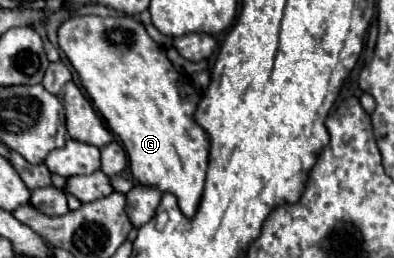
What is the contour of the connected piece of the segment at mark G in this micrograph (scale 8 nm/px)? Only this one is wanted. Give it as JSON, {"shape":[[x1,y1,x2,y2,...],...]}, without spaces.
{"shape":[[77,16,67,20,59,28,59,46,77,70,81,84,85,86,93,106,103,114,111,132,115,132,129,156,129,168,133,178,143,186,153,186,161,194,169,192,177,198,177,204,183,216,193,218,199,200,203,196,205,186,205,172,209,162,209,136,207,132,195,122,195,110,201,100,201,94,193,88,187,90,185,78,175,70,171,60,167,58,165,48,161,48,145,30,145,26,129,16,123,18,101,18,101,16]]}

